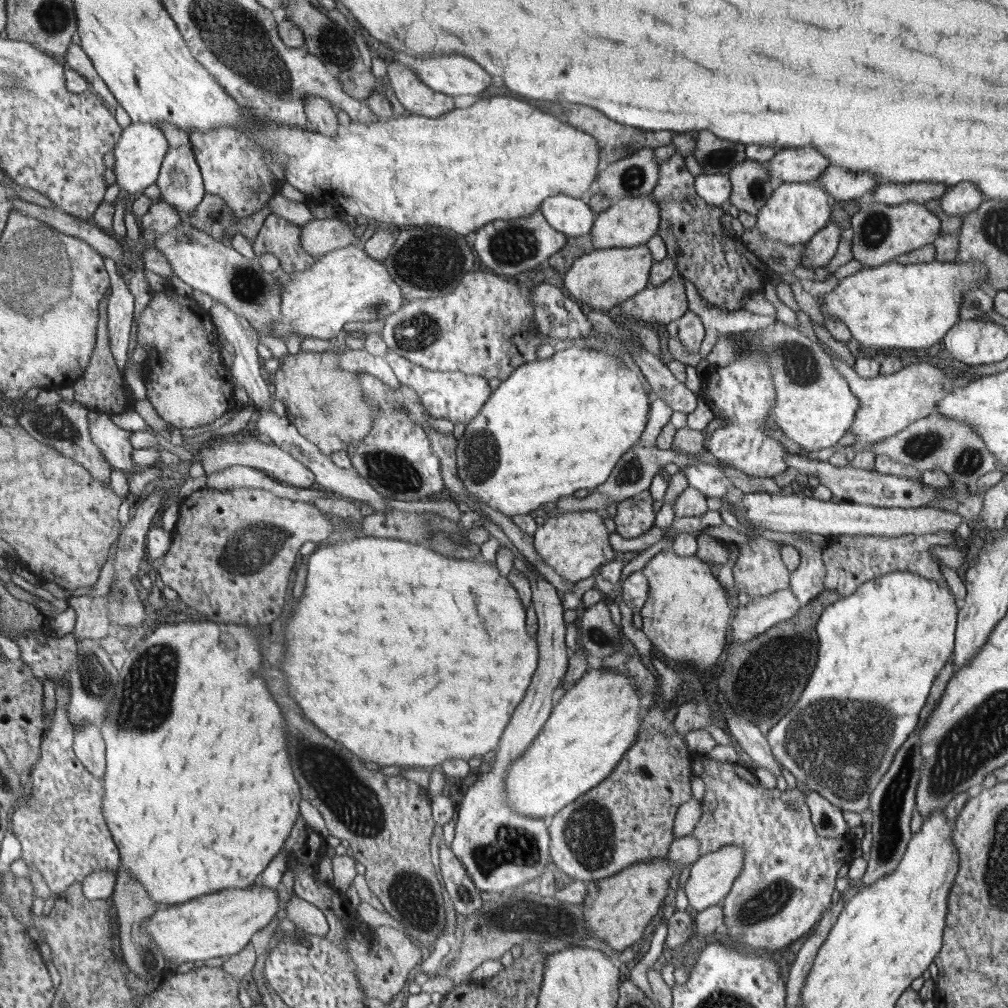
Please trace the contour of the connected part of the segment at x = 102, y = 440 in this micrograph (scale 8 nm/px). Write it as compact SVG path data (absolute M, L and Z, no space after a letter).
M97 411L97 414L94 423L90 421L88 425L94 444L108 460L111 468L114 467L116 471L121 471L129 477L138 469L131 460L133 449L130 444L130 435L132 432L119 428L110 419L111 414L100 411Z

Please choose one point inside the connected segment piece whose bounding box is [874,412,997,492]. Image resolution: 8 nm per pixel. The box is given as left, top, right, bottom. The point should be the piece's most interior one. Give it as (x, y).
(932, 443)

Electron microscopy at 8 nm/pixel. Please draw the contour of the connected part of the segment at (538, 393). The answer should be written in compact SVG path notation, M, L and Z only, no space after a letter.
M578 344L572 347L566 347L561 351L556 351L550 358L546 360L538 360L534 364L526 364L522 368L518 368L518 372L514 372L514 376L509 376L500 383L500 386L490 395L489 402L486 402L482 407L481 414L476 415L474 420L470 421L465 426L464 433L458 438L455 453L456 453L456 471L458 479L464 484L467 496L472 500L467 500L464 495L457 495L457 500L466 501L471 507L479 511L477 506L473 504L476 502L484 502L490 508L504 514L505 516L529 515L532 511L537 511L546 502L555 502L563 497L568 497L574 494L576 490L588 489L590 492L594 491L600 484L603 484L610 476L614 466L618 460L626 453L632 446L640 444L640 435L646 423L648 423L648 411L650 411L650 402L648 393L642 385L645 374L642 372L636 361L628 357L627 359L616 360L614 356L590 350Z

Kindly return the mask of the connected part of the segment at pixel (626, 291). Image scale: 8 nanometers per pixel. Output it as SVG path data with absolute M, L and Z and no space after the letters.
M646 245L633 248L606 248L584 253L564 274L564 290L582 306L609 311L645 290L653 258Z

